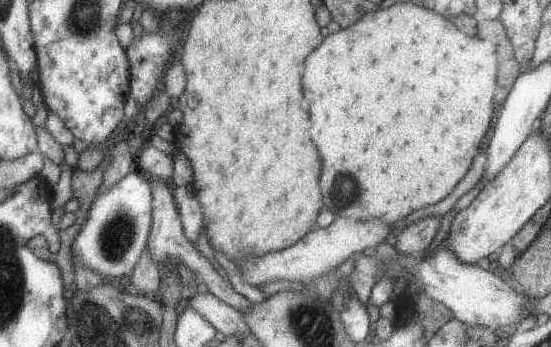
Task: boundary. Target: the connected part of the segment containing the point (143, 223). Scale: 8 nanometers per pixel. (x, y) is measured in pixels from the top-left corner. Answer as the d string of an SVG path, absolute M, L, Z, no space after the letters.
M139 169L128 173L107 190L97 190L86 223L72 241L72 263L98 272L104 277L104 283L108 283L111 277L131 277L149 242L153 222L152 200L151 183Z

